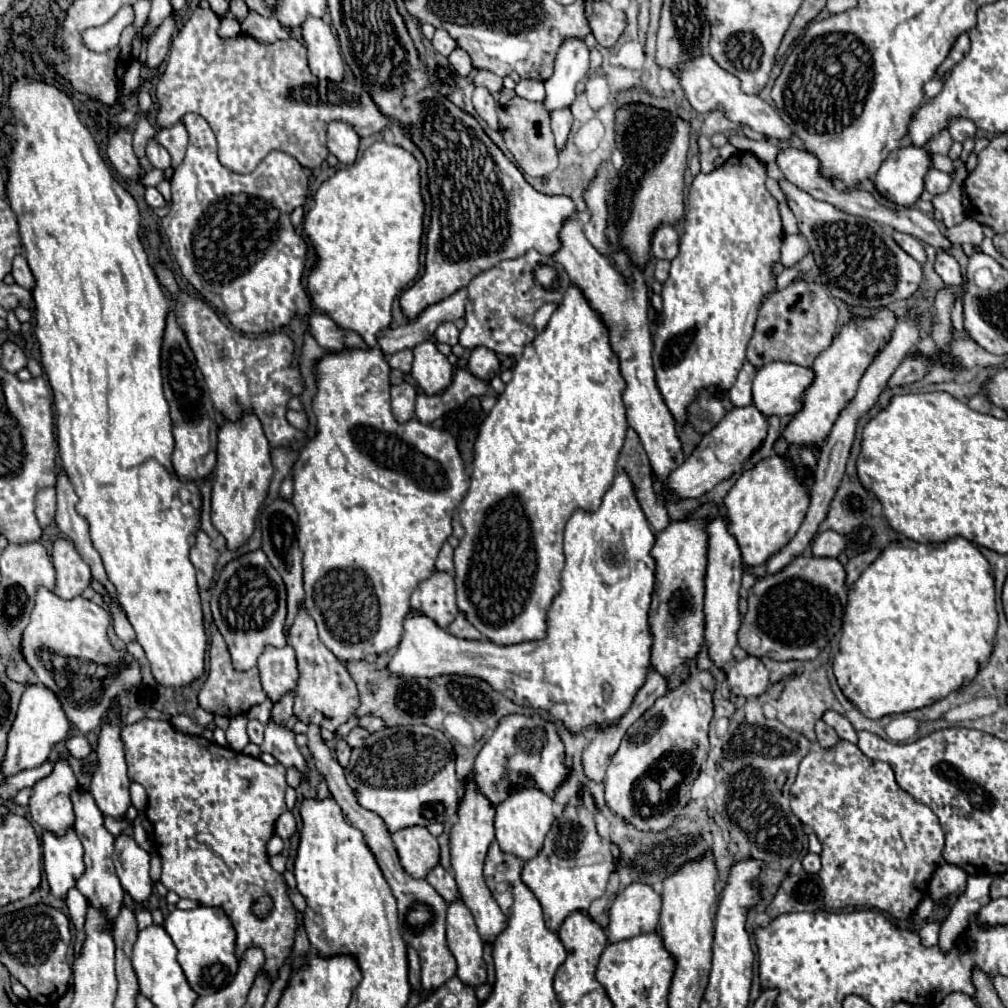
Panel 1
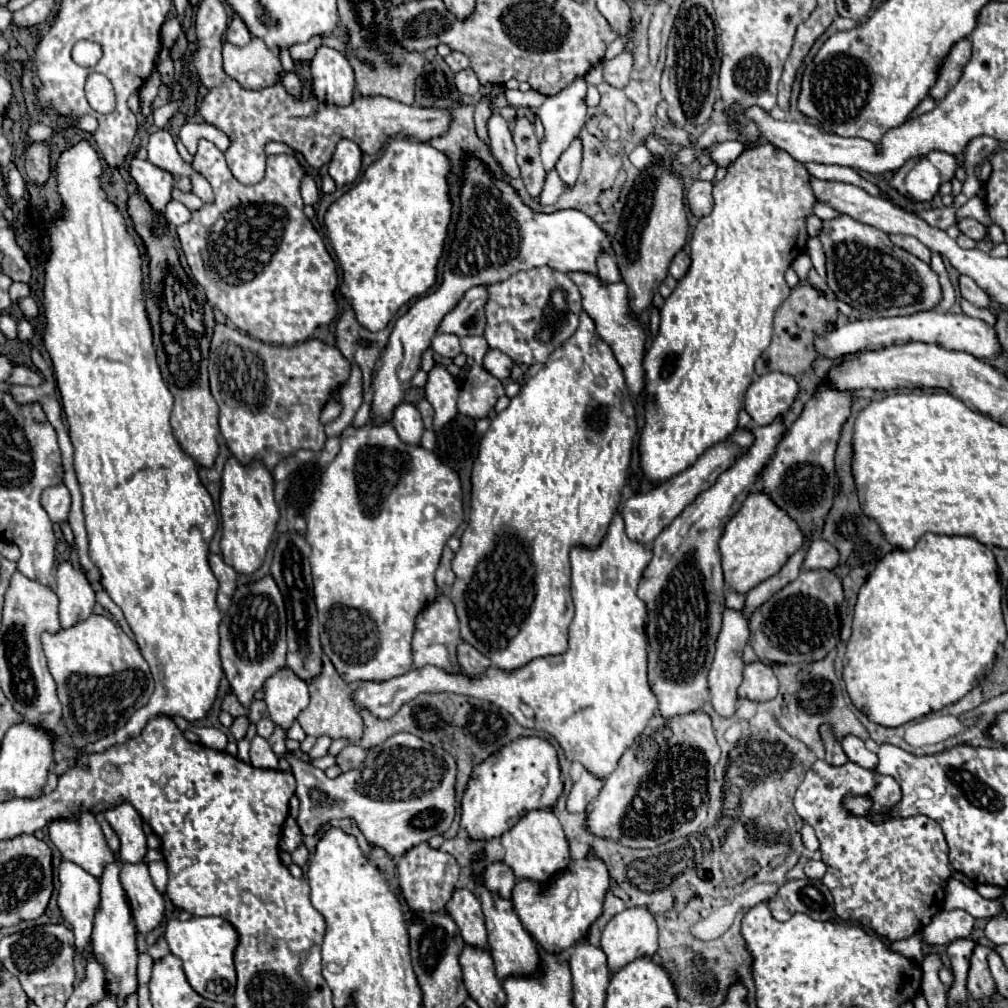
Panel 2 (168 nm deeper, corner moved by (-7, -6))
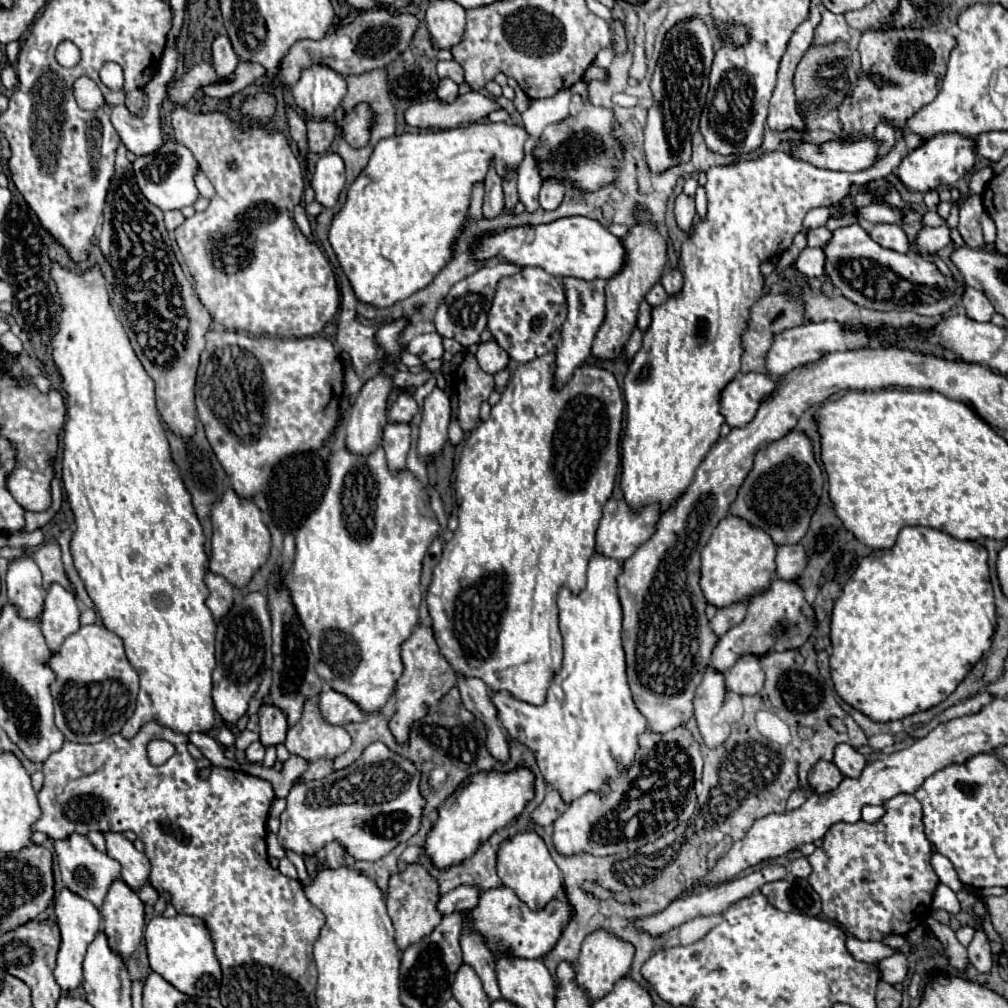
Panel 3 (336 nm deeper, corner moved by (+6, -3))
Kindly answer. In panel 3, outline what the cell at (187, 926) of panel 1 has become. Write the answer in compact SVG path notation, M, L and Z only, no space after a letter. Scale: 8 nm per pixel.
M177 914L173 918L155 916L145 928L145 946L149 968L165 978L171 986L187 996L211 996L219 998L221 966L213 952L209 930L201 918Z

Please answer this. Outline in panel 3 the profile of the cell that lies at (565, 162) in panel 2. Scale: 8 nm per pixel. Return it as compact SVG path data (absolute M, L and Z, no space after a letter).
M545 180L539 192L539 204L543 210L555 210L563 202L563 184L559 180Z

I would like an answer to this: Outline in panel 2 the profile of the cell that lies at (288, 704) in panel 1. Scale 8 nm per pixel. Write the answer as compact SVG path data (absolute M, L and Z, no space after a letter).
M276 727L274 733L272 733L270 739L268 739L268 743L270 743L270 747L272 747L272 751L274 751L276 755L280 755L280 753L286 751L286 733L288 733L286 729Z

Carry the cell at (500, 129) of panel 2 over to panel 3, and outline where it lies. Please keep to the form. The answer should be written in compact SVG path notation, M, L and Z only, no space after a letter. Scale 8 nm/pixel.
M491 168L485 178L485 198L483 198L483 218L495 218L503 212L503 190L501 178Z

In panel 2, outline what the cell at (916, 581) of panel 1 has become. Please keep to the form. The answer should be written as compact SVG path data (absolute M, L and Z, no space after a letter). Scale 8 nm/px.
M926 533L914 549L910 549L910 551L894 549L888 555L884 555L880 559L880 563L876 565L876 569L868 575L866 583L860 587L858 601L854 607L852 637L848 641L842 677L846 683L846 691L848 691L852 703L856 705L858 711L862 711L870 721L874 721L878 725L898 727L898 725L904 725L908 721L920 719L920 717L928 715L930 711L940 711L942 707L956 703L968 691L972 691L978 685L978 681L984 679L992 671L992 665L996 659L996 649L1005 640L1006 626L1004 619L1002 619L1002 587L998 583L998 567L996 567L996 559L994 559L992 551L972 537L958 537L958 535L956 537L944 537L944 535Z

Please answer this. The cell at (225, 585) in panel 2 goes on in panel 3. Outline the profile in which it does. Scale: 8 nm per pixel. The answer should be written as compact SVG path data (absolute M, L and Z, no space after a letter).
M207 572L205 584L211 592L207 598L207 606L213 612L215 620L219 622L233 606L233 586L223 576L215 576L213 572Z

